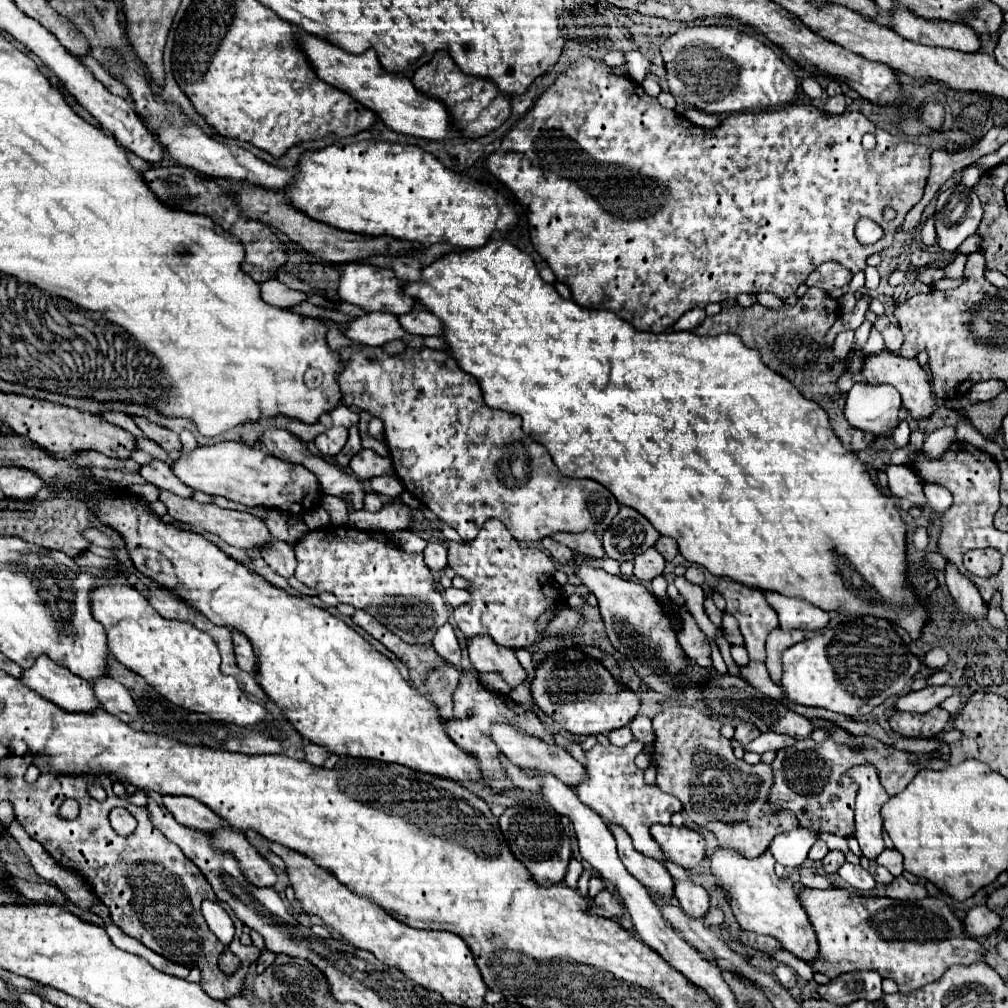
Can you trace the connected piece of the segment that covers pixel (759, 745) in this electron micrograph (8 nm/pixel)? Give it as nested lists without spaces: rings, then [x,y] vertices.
[[[762,733],[758,739],[754,739],[752,743],[748,743],[748,747],[744,747],[746,751],[754,751],[754,753],[766,753],[766,751],[778,751],[784,747],[792,747],[794,739],[788,735],[780,735],[780,733]]]

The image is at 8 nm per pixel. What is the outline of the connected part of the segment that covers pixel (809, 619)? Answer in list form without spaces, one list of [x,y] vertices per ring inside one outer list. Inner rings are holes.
[[[764,593],[768,603],[774,607],[784,631],[802,629],[802,631],[820,631],[828,625],[830,615],[812,603],[796,597],[784,597],[780,593]]]

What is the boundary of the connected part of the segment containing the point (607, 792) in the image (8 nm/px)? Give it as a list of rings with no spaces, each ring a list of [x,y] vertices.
[[[630,741],[626,747],[612,747],[612,745],[594,745],[586,753],[586,771],[588,777],[582,781],[576,789],[576,795],[584,805],[588,805],[592,811],[596,811],[606,823],[614,823],[622,827],[630,839],[636,851],[642,855],[656,859],[656,861],[666,861],[660,845],[652,839],[650,827],[654,823],[668,823],[670,815],[676,811],[682,811],[682,803],[676,797],[670,797],[662,793],[656,785],[646,785],[644,783],[644,771],[634,765],[636,755],[642,753],[644,747],[638,741]]]

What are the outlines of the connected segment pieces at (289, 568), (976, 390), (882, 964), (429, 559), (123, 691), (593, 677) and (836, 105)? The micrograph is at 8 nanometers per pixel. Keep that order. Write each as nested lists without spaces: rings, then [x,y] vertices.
[[[274,539],[272,541],[272,547],[262,547],[260,549],[262,555],[264,555],[264,561],[272,567],[274,573],[290,579],[294,575],[294,569],[296,569],[296,557],[294,557],[294,551],[290,545]]]
[[[984,381],[984,383],[976,383],[972,385],[972,389],[968,391],[966,399],[970,403],[982,403],[988,399],[994,399],[996,395],[1000,395],[1004,391],[1004,383],[1002,381]]]
[[[802,889],[800,903],[818,935],[820,957],[812,965],[826,977],[864,969],[894,979],[902,993],[910,993],[944,975],[952,965],[984,961],[986,947],[970,939],[958,917],[940,897],[904,903],[890,897],[862,897],[846,889]]]
[[[430,541],[424,549],[424,561],[428,569],[432,571],[444,571],[446,569],[446,547],[440,541]]]
[[[102,677],[98,681],[92,683],[94,693],[98,697],[98,701],[102,703],[102,707],[116,715],[120,721],[124,723],[132,723],[140,717],[138,707],[134,705],[134,699],[130,697],[128,689],[124,685],[120,685],[118,681],[114,681],[112,677]]]
[[[576,645],[560,647],[536,667],[536,675],[532,679],[532,697],[552,721],[572,735],[610,733],[628,725],[640,709],[640,699],[636,693],[630,691],[622,681],[616,681],[598,659],[592,659]]]
[[[836,95],[836,97],[830,97],[824,107],[820,107],[822,113],[826,115],[838,115],[838,113],[844,113],[846,109],[846,101],[844,101],[844,95]]]

